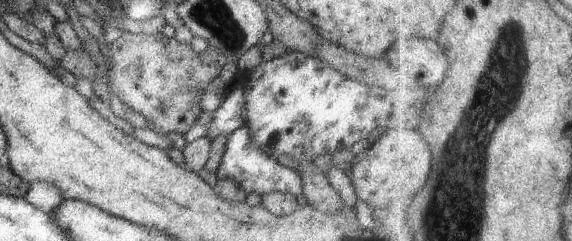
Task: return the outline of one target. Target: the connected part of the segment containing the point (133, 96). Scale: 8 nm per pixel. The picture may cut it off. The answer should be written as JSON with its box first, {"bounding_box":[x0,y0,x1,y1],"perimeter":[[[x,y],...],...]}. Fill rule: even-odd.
{"bounding_box":[107,30,228,135],"perimeter":[[[160,30],[150,35],[126,32],[121,41],[108,44],[107,52],[107,81],[116,96],[142,114],[158,135],[184,135],[197,124],[203,111],[198,103],[202,98],[200,90],[205,90],[228,62],[216,48],[197,53],[188,43],[168,38]]]}

